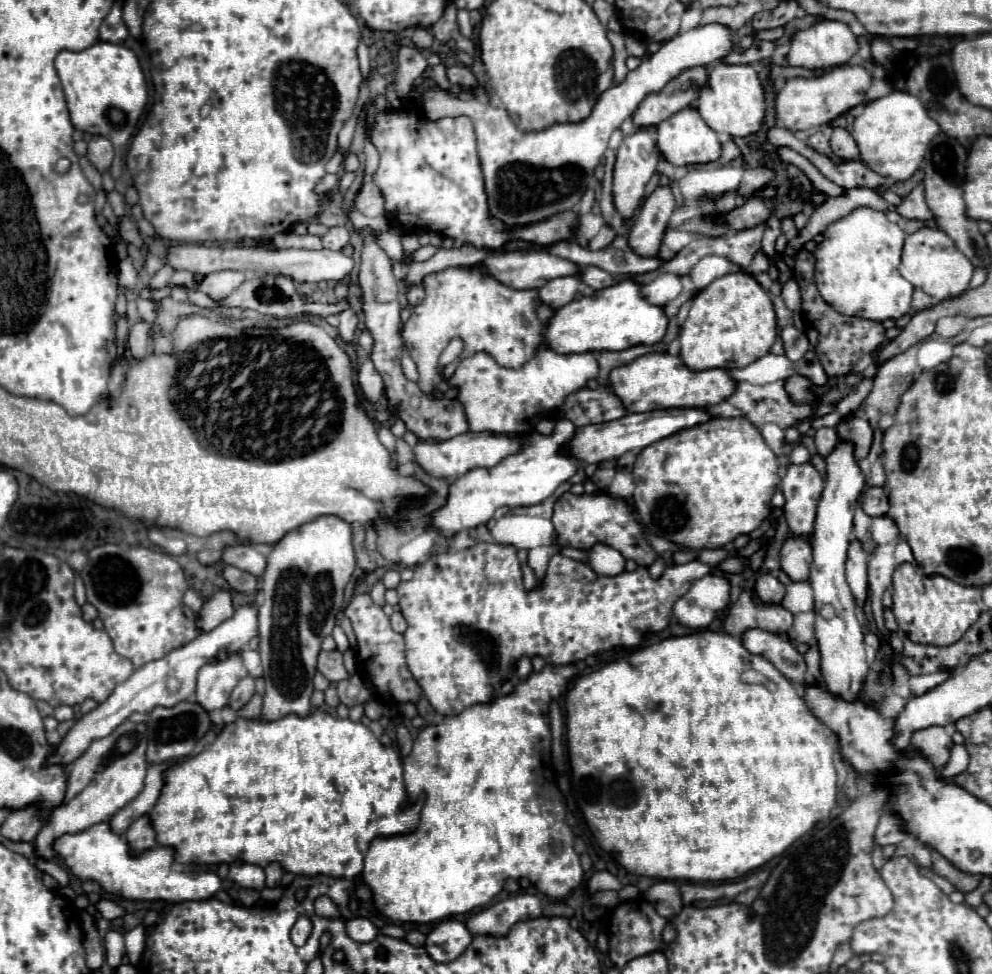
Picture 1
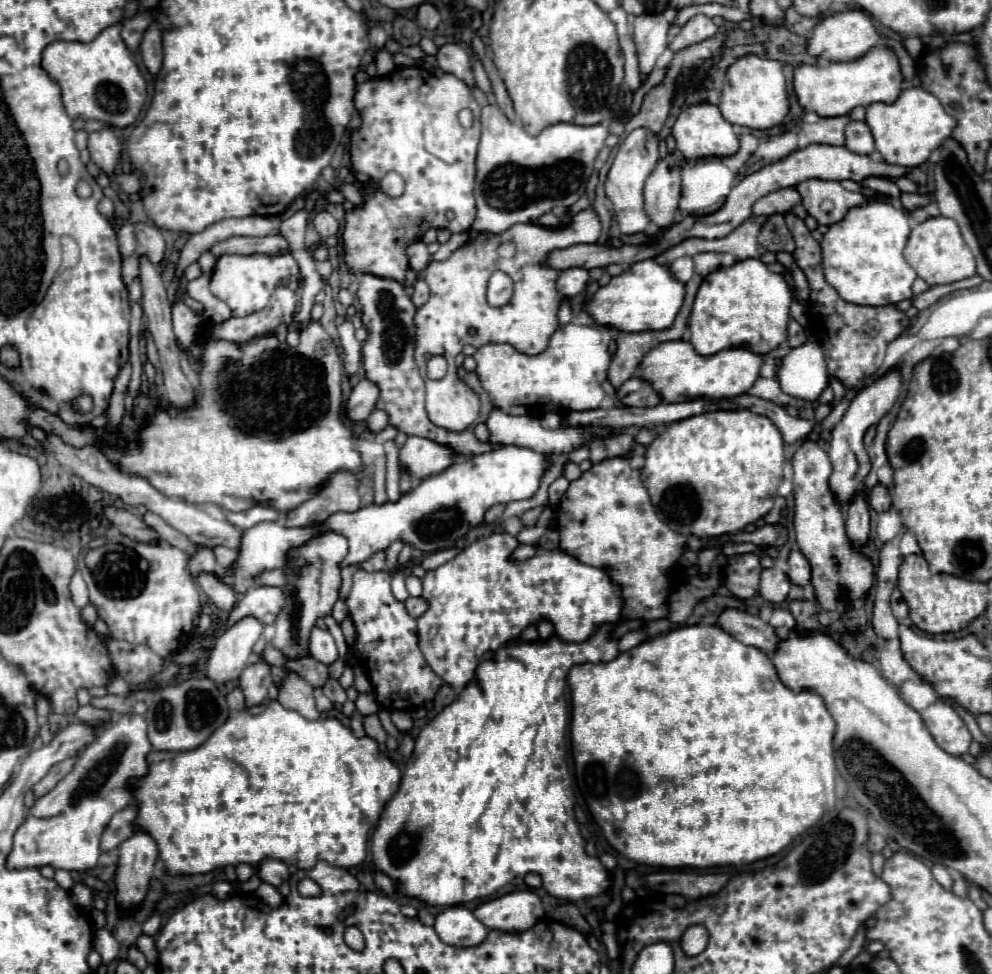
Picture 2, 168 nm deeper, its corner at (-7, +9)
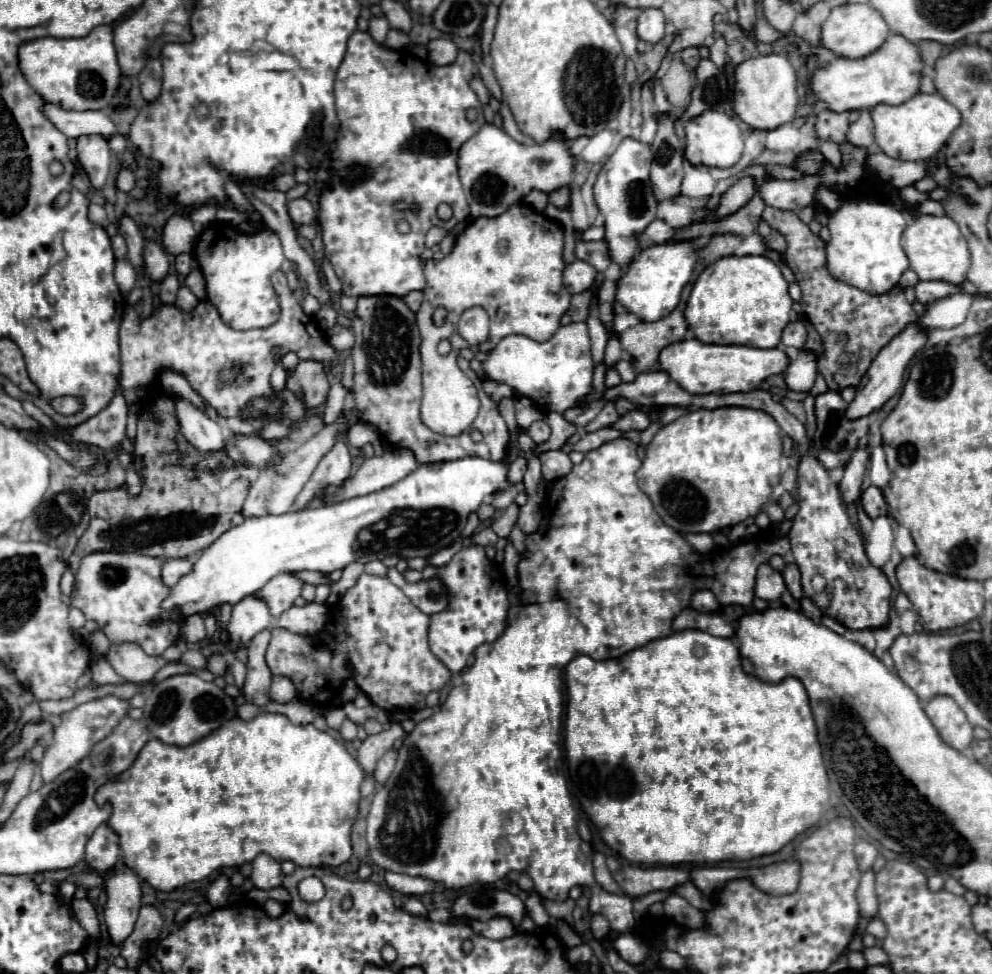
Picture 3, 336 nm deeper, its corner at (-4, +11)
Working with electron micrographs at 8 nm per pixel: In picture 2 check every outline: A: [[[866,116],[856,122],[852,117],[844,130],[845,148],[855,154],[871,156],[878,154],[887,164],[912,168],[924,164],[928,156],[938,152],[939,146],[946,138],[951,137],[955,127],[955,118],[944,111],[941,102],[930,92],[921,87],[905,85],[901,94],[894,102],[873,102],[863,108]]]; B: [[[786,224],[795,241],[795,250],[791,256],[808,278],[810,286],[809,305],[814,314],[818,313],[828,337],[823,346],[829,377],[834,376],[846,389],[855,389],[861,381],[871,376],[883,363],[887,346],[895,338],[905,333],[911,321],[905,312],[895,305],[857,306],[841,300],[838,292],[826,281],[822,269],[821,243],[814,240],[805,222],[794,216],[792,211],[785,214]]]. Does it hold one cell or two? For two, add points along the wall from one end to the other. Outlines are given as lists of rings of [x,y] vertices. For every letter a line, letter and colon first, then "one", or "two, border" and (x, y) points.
A: two, border (863, 119), (869, 127), (876, 153)
B: one

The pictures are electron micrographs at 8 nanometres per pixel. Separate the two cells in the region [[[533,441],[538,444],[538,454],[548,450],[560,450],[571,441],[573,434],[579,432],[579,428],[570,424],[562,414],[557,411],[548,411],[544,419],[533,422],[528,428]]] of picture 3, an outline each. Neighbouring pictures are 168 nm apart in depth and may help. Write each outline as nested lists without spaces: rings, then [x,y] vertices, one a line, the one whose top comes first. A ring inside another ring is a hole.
[[[548,411],[545,414],[544,422],[547,422],[549,428],[551,428],[550,438],[544,444],[537,446],[538,454],[544,453],[548,450],[560,450],[565,444],[571,441],[573,434],[579,432],[579,428],[575,427],[573,424],[570,424],[562,414],[559,414],[557,411]]]
[[[544,419],[533,422],[528,431],[533,441],[538,445],[547,442],[551,435],[551,428],[549,428],[547,422],[544,422]]]

